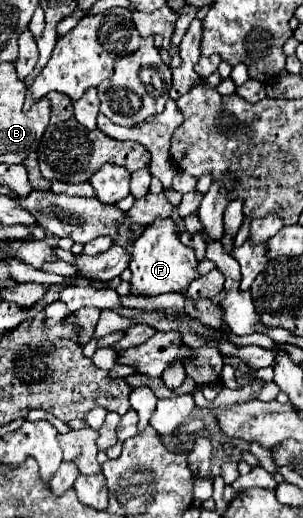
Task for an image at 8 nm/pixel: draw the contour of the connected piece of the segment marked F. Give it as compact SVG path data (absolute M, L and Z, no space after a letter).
M156 219L156 223L150 223L144 229L144 235L140 235L140 239L136 239L136 243L132 245L132 259L130 259L130 271L132 271L132 279L130 279L130 293L132 295L162 295L162 293L184 293L188 289L188 285L198 279L198 259L196 253L192 251L192 247L186 247L180 243L178 235L176 235L176 223L172 219Z

